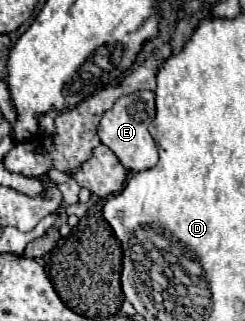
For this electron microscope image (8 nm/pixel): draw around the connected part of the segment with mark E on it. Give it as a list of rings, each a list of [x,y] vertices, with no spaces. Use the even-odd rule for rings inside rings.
[[[136,91],[130,95],[124,95],[114,103],[110,111],[102,117],[98,125],[98,137],[100,141],[112,149],[112,153],[118,157],[118,161],[130,171],[130,173],[140,173],[158,161],[158,151],[152,135],[148,133],[148,125],[154,119],[154,93],[152,91]]]

